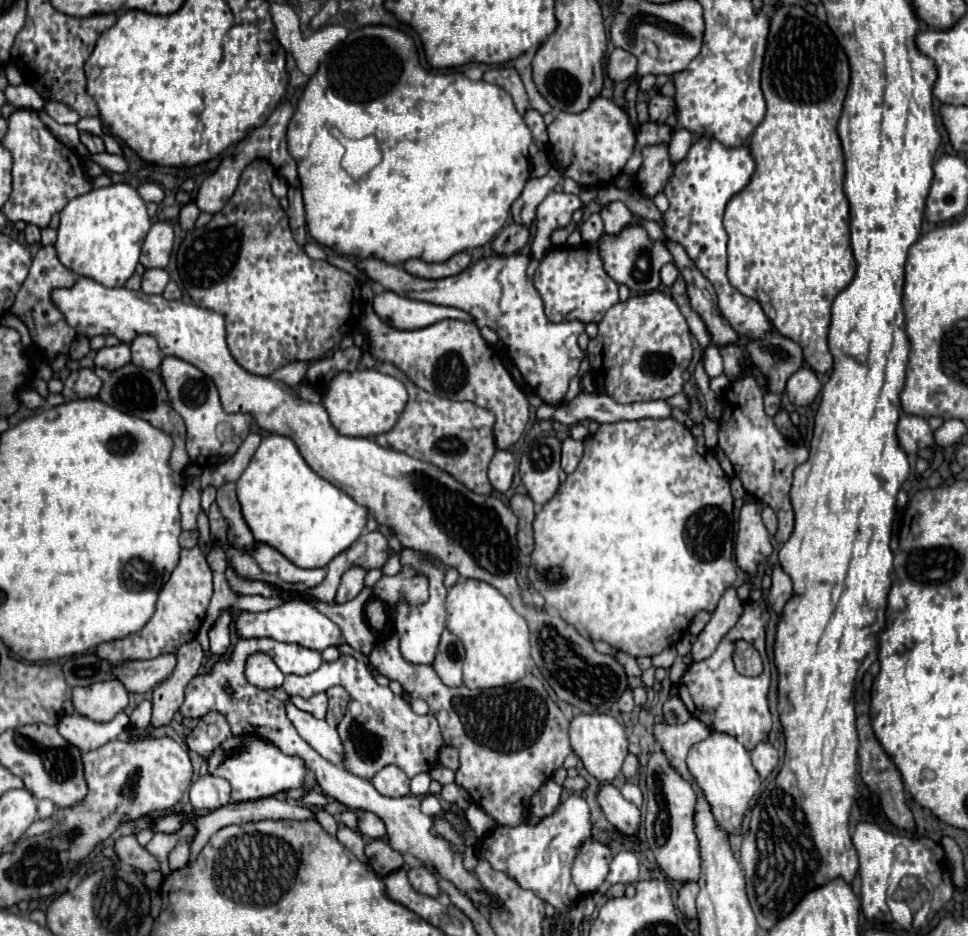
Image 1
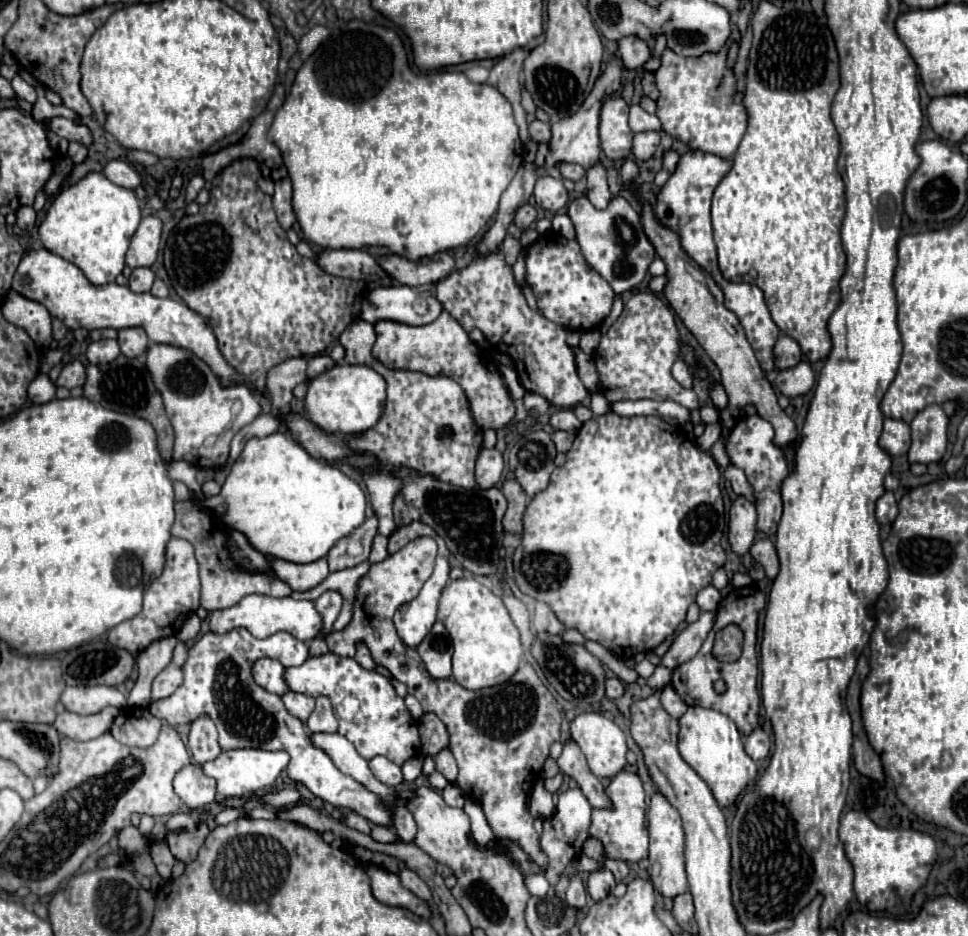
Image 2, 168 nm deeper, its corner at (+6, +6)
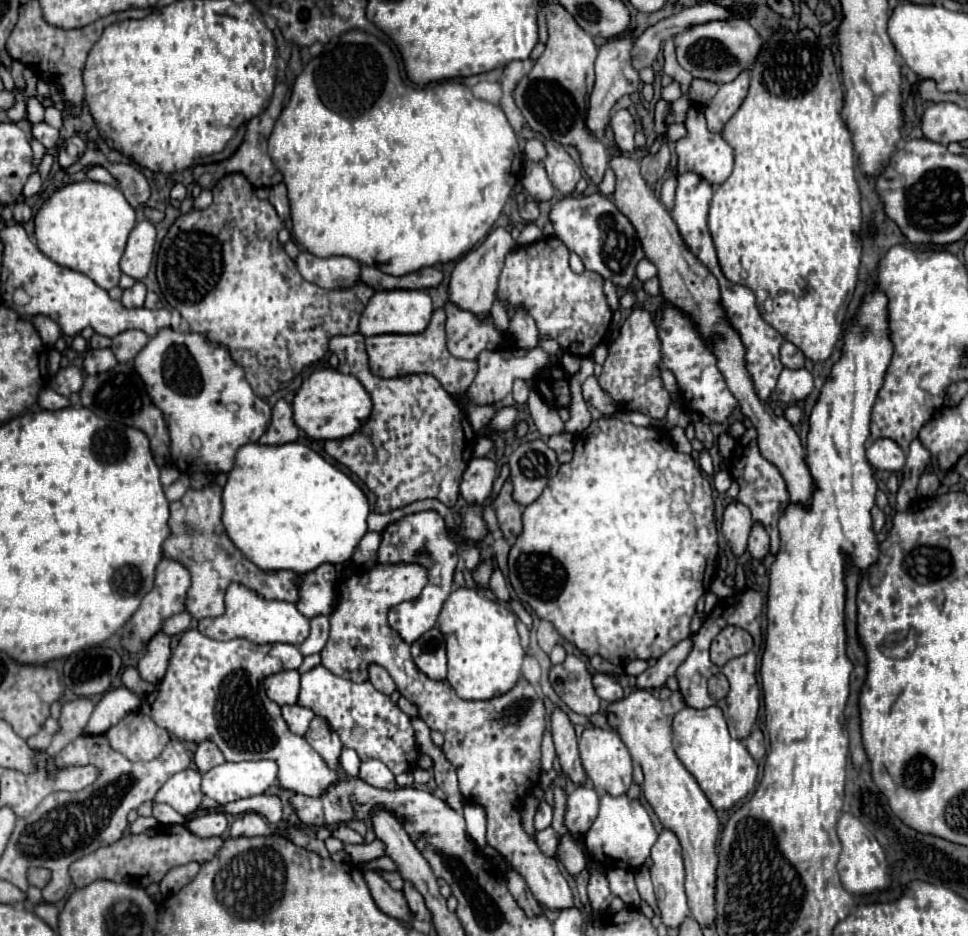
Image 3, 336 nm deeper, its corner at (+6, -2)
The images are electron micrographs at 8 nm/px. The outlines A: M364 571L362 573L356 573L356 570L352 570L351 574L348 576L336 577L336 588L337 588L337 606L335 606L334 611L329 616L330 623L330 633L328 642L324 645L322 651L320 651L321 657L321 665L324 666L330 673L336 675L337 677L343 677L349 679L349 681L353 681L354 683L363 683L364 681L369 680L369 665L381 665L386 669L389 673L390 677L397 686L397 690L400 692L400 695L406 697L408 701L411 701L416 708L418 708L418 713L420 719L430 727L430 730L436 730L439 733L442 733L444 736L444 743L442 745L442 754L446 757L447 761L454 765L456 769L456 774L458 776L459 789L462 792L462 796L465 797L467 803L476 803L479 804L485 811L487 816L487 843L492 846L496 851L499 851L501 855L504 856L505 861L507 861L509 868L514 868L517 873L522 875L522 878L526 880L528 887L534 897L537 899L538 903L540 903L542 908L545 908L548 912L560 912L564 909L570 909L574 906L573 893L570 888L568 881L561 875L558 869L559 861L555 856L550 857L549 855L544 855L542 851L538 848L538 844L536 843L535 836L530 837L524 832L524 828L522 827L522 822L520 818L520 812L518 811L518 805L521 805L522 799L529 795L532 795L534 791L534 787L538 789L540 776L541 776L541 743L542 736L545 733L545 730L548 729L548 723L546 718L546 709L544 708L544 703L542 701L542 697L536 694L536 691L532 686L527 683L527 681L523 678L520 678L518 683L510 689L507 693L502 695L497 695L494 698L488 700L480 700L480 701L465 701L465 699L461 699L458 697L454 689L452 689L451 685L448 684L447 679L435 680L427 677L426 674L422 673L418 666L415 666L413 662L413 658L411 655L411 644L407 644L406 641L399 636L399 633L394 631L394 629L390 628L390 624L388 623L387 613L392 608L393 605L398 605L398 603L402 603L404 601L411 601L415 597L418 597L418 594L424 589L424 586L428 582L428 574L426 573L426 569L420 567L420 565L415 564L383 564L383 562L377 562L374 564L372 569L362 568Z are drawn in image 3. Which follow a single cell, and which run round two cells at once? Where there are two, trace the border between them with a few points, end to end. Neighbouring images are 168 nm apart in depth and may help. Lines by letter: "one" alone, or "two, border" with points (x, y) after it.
A: one

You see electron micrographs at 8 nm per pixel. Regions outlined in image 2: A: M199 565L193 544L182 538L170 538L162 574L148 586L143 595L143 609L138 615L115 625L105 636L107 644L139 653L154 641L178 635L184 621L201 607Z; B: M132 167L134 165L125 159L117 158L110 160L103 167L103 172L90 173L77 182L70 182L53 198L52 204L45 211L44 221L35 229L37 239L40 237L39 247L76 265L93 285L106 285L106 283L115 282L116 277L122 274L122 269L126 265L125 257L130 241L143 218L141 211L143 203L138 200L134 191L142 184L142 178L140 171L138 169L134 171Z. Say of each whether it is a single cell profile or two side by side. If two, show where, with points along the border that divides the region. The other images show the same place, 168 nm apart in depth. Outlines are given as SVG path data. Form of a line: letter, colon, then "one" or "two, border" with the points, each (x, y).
A: one
B: two, border (102, 174), (105, 174), (113, 182), (133, 190)

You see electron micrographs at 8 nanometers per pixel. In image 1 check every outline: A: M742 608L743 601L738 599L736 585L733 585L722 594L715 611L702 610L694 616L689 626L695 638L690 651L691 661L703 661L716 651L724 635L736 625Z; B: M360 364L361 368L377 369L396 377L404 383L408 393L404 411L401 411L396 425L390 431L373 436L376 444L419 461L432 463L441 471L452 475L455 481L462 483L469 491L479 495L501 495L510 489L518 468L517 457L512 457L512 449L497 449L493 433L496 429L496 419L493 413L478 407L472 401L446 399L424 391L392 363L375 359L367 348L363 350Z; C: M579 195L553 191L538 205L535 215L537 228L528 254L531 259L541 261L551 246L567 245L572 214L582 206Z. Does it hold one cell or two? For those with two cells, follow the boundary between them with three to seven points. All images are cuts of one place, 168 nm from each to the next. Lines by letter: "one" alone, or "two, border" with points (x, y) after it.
A: two, border (711, 612), (710, 618), (696, 638)
B: two, border (498, 449), (491, 457), (486, 472), (494, 492)
C: two, border (569, 226), (557, 227), (549, 235), (551, 245)

